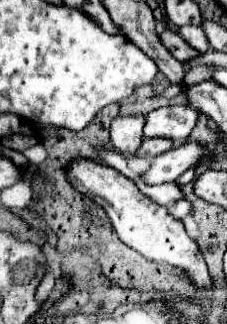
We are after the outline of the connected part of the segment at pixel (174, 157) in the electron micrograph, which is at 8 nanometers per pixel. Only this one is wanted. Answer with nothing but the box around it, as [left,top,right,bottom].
[141,143,207,185]

